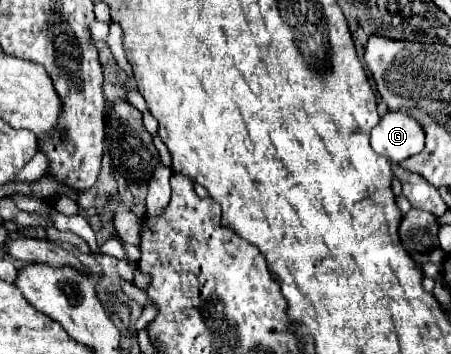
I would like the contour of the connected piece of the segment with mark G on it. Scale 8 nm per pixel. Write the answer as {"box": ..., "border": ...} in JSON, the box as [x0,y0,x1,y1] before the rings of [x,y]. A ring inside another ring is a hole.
{"box":[370,110,424,162],"border":[[[388,110],[372,130],[370,146],[376,154],[382,154],[392,162],[402,162],[422,152],[424,130],[412,116]]]}

